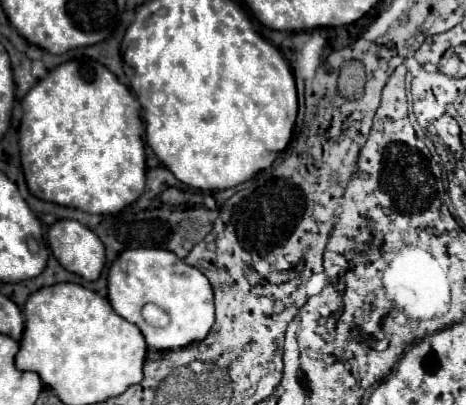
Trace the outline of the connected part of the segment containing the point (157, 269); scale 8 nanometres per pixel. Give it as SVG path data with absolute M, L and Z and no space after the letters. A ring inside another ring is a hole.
M135 248L125 250L109 268L109 302L113 310L127 322L139 326L147 344L155 350L177 350L189 344L201 342L213 322L215 322L215 304L213 288L203 272L185 264L181 258L161 248ZM153 302L169 314L169 326L153 328L143 316L141 308Z

